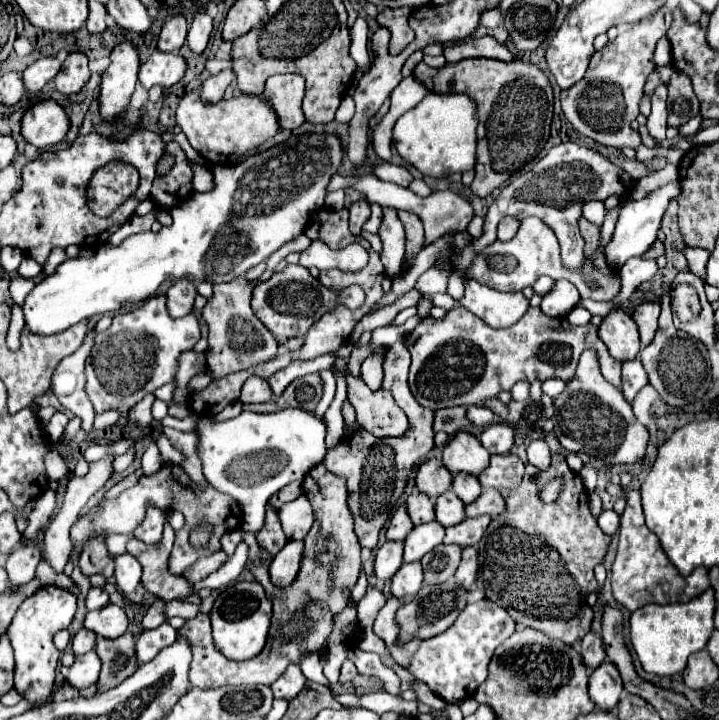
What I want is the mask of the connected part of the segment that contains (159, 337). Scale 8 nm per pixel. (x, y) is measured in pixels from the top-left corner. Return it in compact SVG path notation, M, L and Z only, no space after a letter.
M165 296L147 298L139 308L113 316L113 324L95 338L87 358L85 392L95 406L95 412L117 410L129 412L145 394L173 382L179 366L179 356L195 346L201 338L197 316L191 312L179 320L171 318L165 308Z

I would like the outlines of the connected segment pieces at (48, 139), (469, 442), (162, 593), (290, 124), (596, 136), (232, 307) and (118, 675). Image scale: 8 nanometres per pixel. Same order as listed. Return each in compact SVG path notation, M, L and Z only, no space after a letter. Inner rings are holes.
M41 100L31 106L21 120L23 138L39 148L47 150L59 144L69 130L69 118L55 100Z
M457 432L443 448L443 464L453 474L467 472L479 476L481 470L487 468L489 456L491 454L469 432Z
M165 522L165 534L159 546L147 546L137 538L131 538L127 542L127 552L141 562L143 588L161 600L175 600L179 596L193 594L191 584L185 578L169 572L167 560L173 542L175 542L175 530L171 528L169 522Z
M275 74L269 78L263 96L277 112L283 130L297 130L305 122L301 112L303 90L305 82L299 74Z
M663 6L653 14L653 18L643 18L641 22L633 24L631 30L619 34L605 48L595 52L583 80L561 92L563 114L577 132L593 138L597 144L615 146L615 148L623 146L637 148L641 144L639 132L631 130L629 124L639 114L643 86L647 82L647 76L655 68L653 62L655 44L667 32L661 30L661 24L665 22L663 20L665 12L667 8Z
M233 278L225 284L213 286L213 296L207 300L203 308L203 318L209 326L209 346L207 346L207 370L213 380L219 380L231 372L247 370L251 366L259 366L277 356L277 340L273 334L255 318L251 310L251 294L257 282L247 278ZM249 326L253 334L249 336Z
M125 632L115 640L97 638L95 652L103 662L101 676L97 682L97 692L105 692L111 690L113 686L119 686L139 666L135 656L135 638L131 632Z

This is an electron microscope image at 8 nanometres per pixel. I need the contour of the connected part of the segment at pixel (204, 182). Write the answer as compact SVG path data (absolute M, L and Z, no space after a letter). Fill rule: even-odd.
M191 164L193 170L195 170L195 176L193 176L193 190L197 192L207 192L213 188L213 172L201 164Z

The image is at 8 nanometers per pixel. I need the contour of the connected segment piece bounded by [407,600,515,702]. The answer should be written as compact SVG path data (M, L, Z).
M479 600L475 604L467 604L459 612L453 626L421 642L407 670L445 702L461 702L471 698L479 684L487 678L487 666L495 648L505 642L511 632L515 632L515 622L511 622L511 616L501 606L495 606L495 602Z

